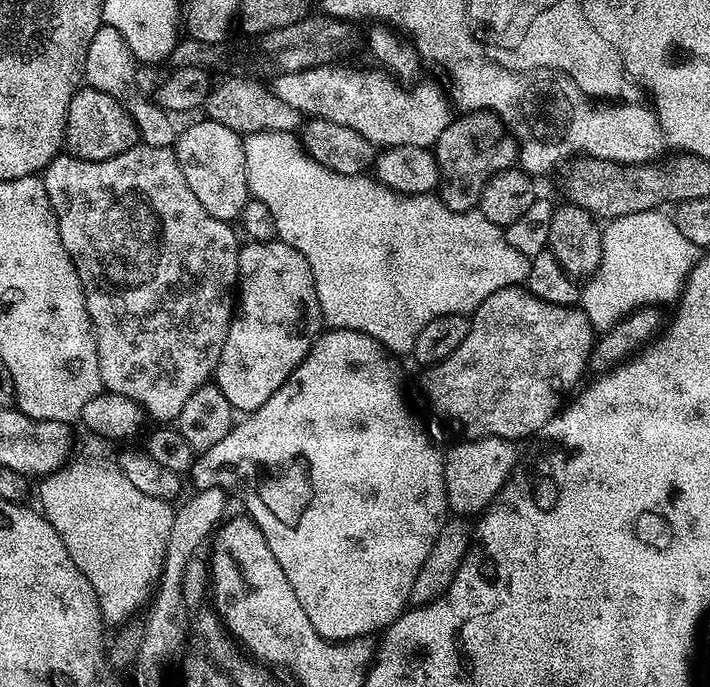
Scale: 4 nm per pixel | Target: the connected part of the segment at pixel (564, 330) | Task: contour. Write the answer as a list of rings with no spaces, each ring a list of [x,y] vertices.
[[[524,286],[503,288],[490,294],[490,298],[471,313],[466,342],[462,342],[450,358],[425,371],[428,373],[424,376],[424,396],[433,414],[454,431],[461,432],[464,440],[484,440],[493,436],[513,442],[527,441],[564,407],[581,383],[584,367],[593,356],[594,329],[583,307],[551,304]]]

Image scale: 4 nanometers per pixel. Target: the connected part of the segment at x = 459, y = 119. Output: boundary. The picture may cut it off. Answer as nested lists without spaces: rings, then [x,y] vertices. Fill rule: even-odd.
[[[487,110],[464,112],[453,118],[436,139],[434,151],[440,168],[438,195],[455,212],[473,211],[480,203],[486,182],[494,174],[513,167],[520,158],[515,136],[502,130],[500,117]]]

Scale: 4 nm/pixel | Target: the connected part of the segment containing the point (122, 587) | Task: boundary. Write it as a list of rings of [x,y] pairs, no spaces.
[[[77,460],[64,465],[43,477],[44,508],[42,515],[49,520],[66,546],[66,554],[74,558],[74,566],[86,574],[86,582],[96,592],[102,616],[109,619],[110,625],[120,626],[127,616],[132,616],[140,608],[140,603],[149,599],[154,581],[159,579],[164,566],[166,542],[170,542],[170,525],[174,522],[176,508],[162,498],[150,498],[126,478],[119,463],[108,460]]]

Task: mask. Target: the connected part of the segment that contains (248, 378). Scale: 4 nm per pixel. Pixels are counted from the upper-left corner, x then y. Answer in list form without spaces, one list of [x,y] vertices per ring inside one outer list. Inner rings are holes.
[[[277,238],[270,242],[257,240],[245,243],[238,254],[238,307],[222,346],[222,358],[214,373],[214,383],[221,388],[230,406],[240,414],[258,410],[274,390],[290,378],[290,374],[306,358],[312,343],[322,331],[320,303],[314,286],[314,274],[310,262],[294,246]]]

